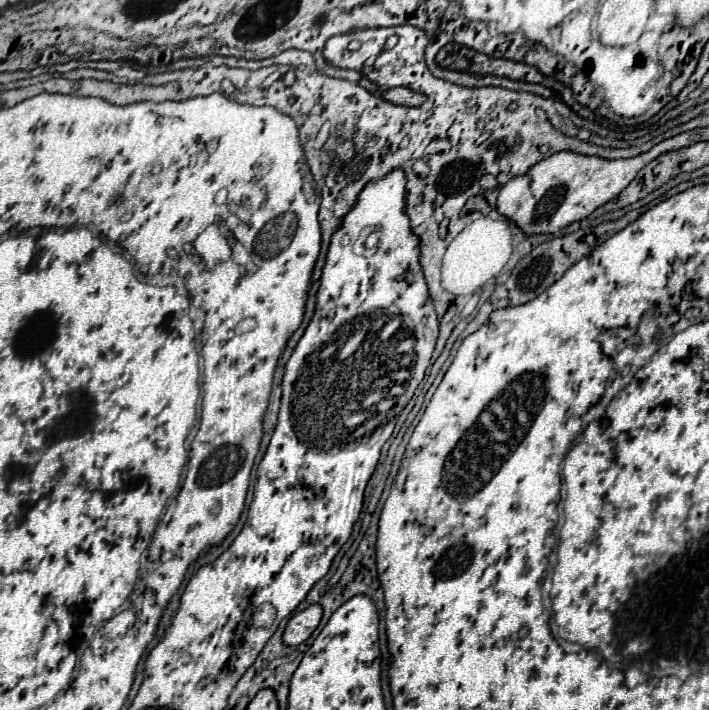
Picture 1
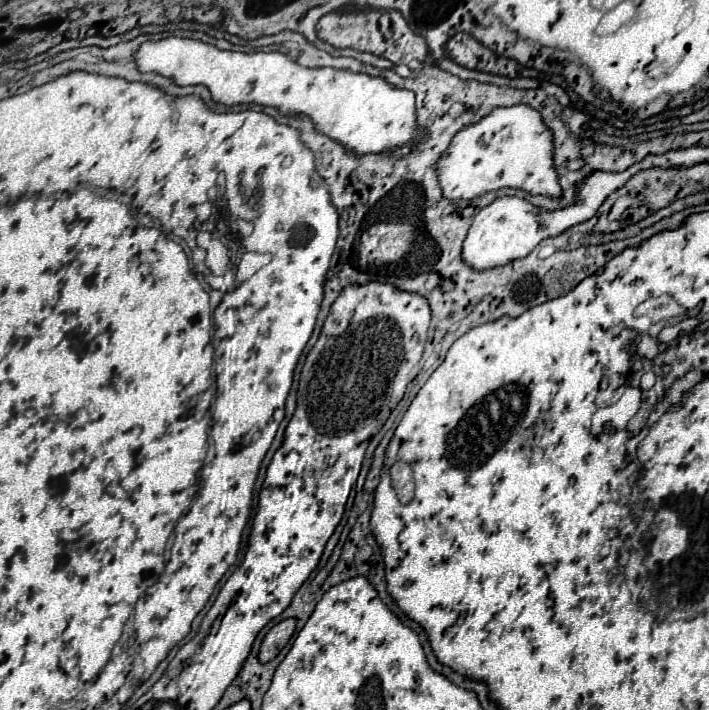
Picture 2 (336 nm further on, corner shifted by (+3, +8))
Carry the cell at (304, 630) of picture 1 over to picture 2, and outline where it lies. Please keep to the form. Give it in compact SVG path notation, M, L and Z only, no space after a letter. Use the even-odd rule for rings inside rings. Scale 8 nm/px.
M287 618L267 632L267 636L261 642L261 650L259 650L259 660L263 664L273 660L279 654L279 650L289 642L289 638L295 632L295 622L297 622L295 618Z

